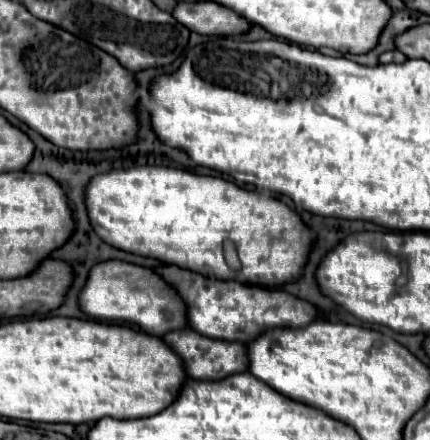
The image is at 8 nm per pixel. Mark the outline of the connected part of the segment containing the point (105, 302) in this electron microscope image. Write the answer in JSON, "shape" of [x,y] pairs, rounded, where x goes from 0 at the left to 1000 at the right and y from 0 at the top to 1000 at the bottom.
{"shape":[[[244,591],[207,614],[198,650],[184,664],[184,705],[221,727],[309,732],[351,764],[379,764],[430,741],[430,695],[421,695],[412,664],[402,664],[356,614],[281,591]]]}

